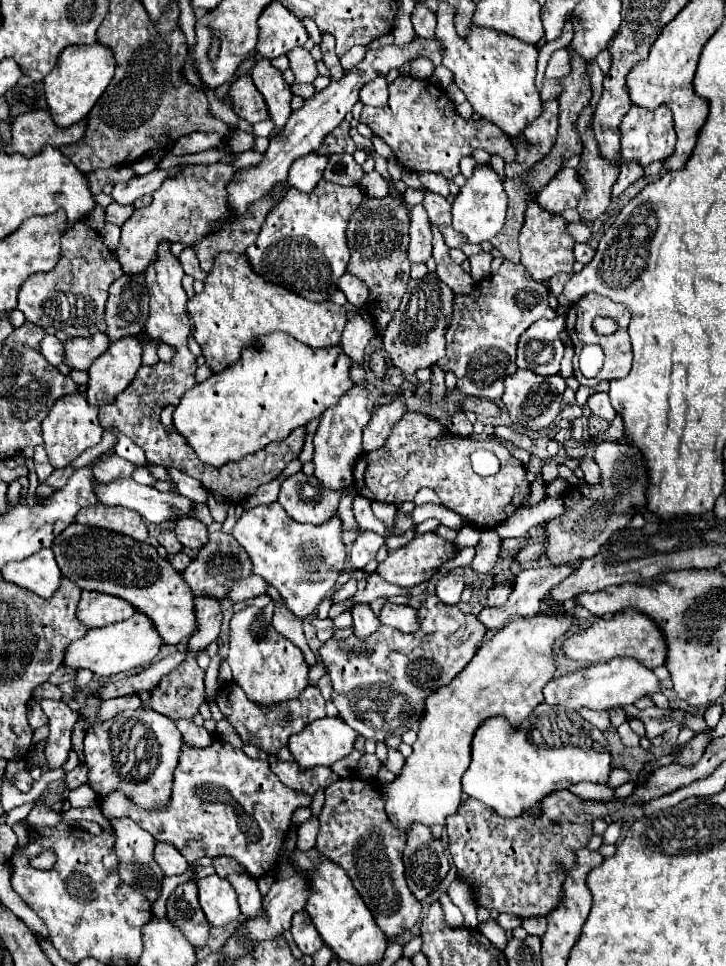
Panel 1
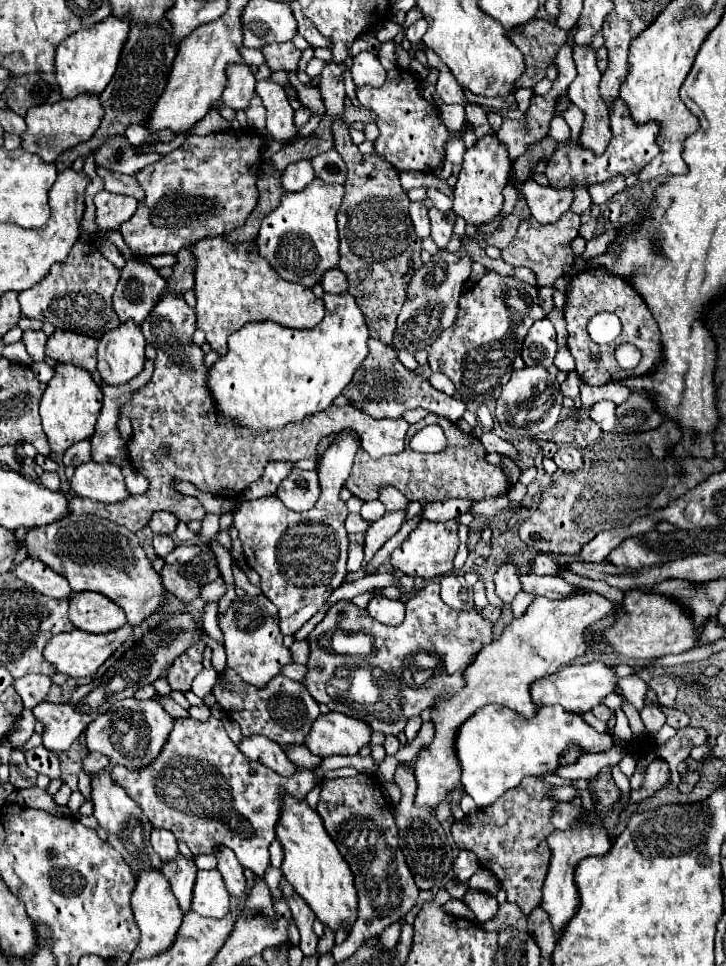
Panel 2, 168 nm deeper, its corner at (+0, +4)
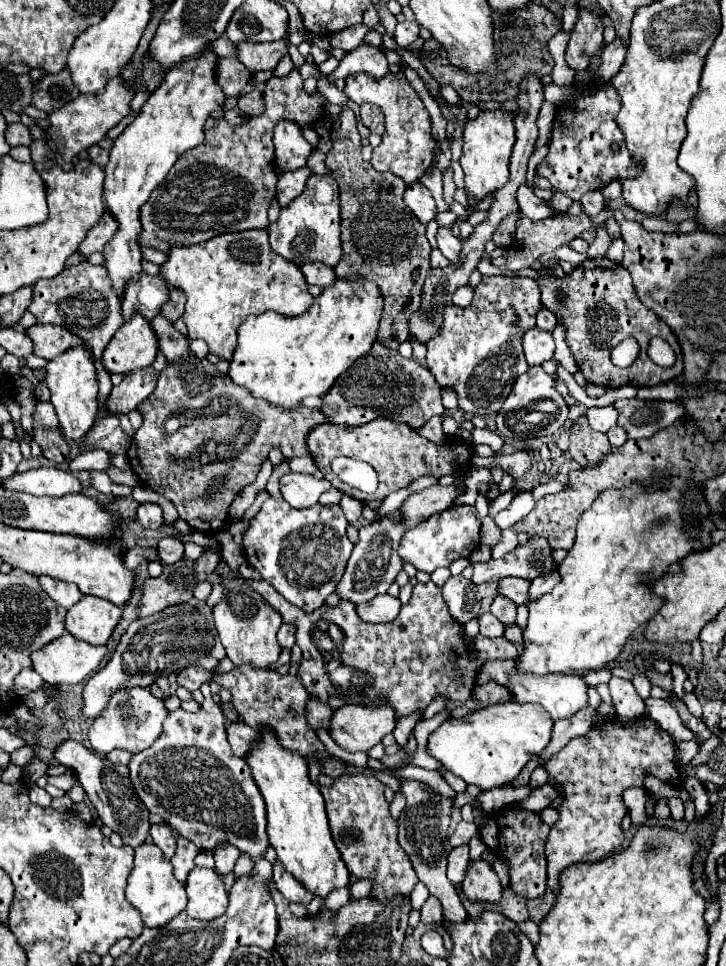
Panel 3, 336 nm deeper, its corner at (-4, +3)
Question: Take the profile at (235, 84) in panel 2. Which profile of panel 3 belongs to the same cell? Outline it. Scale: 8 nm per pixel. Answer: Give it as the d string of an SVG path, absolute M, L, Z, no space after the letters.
M236 56L220 58L216 64L216 80L218 80L224 96L228 96L228 98L238 96L250 76L252 74L248 72L248 68L244 68L244 64L240 64L240 60Z

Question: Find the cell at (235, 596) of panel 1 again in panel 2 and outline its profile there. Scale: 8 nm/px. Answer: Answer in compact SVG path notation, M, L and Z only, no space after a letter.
M218 577L214 583L202 587L202 595L200 597L204 601L220 601L224 597L224 593L226 593L226 581L222 577Z

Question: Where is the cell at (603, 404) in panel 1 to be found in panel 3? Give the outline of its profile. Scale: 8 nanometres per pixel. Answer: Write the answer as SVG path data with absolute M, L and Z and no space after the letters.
M604 406L604 408L588 408L586 412L588 424L598 430L598 432L608 432L616 420L618 420L618 412L614 406Z

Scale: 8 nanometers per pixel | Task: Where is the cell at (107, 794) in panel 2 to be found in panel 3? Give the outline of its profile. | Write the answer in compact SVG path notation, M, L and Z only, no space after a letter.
M64 740L56 750L54 750L54 758L62 764L68 766L70 770L74 770L76 774L80 772L80 784L86 790L90 802L94 804L100 820L114 828L124 844L130 844L132 848L144 844L148 840L148 832L150 832L150 822L148 822L148 808L142 804L142 800L136 796L136 790L130 782L130 772L128 766L122 764L114 764L106 758L96 756L92 750L88 750L84 744L74 742L74 740Z

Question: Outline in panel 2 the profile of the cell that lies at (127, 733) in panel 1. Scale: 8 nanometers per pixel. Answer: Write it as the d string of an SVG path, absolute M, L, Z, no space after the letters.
M124 699L118 701L108 713L96 717L86 735L86 749L98 751L110 759L104 771L112 771L112 767L126 767L130 771L140 771L140 767L148 767L156 755L164 749L164 743L172 731L174 719L162 709L162 705L154 699L138 701L138 699Z

